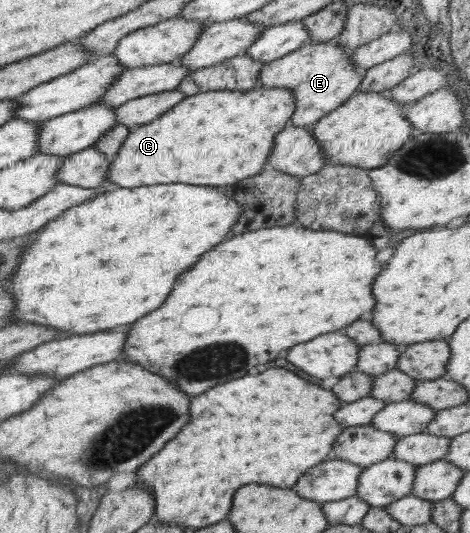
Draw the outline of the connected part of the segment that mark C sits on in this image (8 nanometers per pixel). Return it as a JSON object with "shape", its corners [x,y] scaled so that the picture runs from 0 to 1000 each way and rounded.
{"shape":[[[604,163],[436,171],[383,186],[317,231],[283,238],[232,304],[221,336],[251,353],[402,343],[491,351],[566,313],[581,255],[615,233],[623,176]]]}

